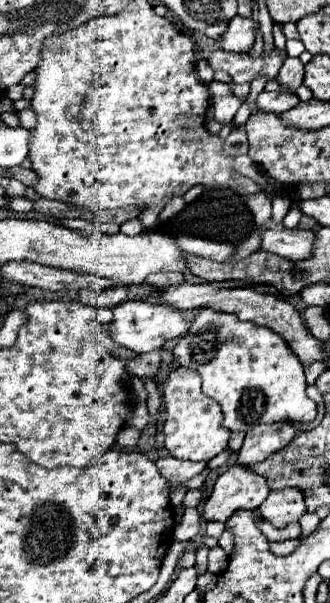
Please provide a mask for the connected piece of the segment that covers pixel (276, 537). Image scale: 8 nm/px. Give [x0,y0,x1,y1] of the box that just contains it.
[257,515,301,541]

